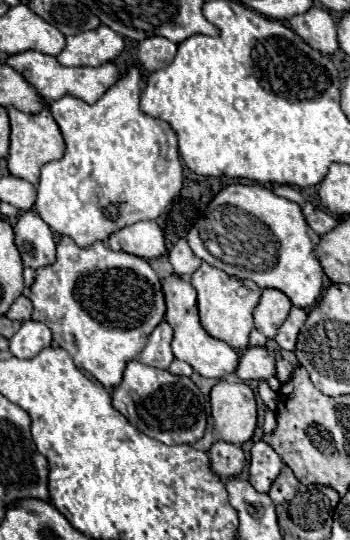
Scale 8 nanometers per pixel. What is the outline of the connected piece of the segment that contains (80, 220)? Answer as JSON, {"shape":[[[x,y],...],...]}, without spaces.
{"shape":[[[130,65],[118,77],[118,81],[92,105],[72,95],[50,101],[52,117],[66,141],[66,153],[60,161],[50,161],[44,165],[38,181],[36,211],[52,231],[72,237],[80,247],[88,247],[94,241],[106,241],[110,233],[126,225],[144,219],[156,219],[182,189],[184,173],[178,157],[176,131],[166,121],[140,111],[138,99],[144,87],[146,79],[142,71],[136,65]]]}

